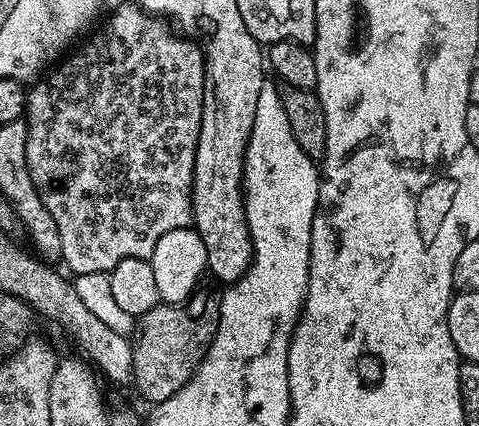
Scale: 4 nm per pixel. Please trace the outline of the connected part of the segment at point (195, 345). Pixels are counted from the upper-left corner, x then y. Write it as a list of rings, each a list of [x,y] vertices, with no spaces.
[[[202,291],[189,297],[183,304],[159,303],[138,317],[138,328],[131,342],[131,380],[148,403],[165,401],[187,383],[192,372],[204,360],[219,326],[219,300],[215,296],[207,297]]]

